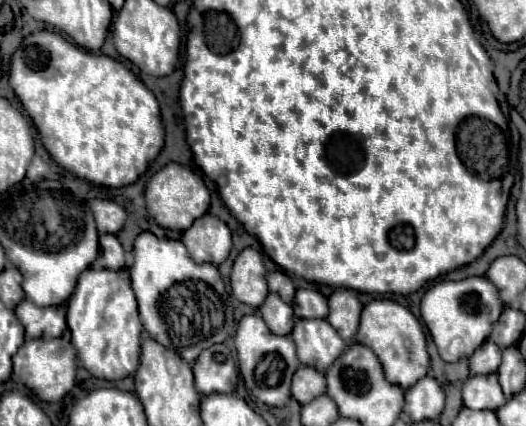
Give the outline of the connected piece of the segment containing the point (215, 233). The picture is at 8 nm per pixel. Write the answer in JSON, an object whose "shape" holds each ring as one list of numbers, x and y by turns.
{"shape":[[210,213,196,219,192,227,184,231,182,241,186,243,192,259,198,263,210,261,220,265,232,249,232,235,228,225]]}

